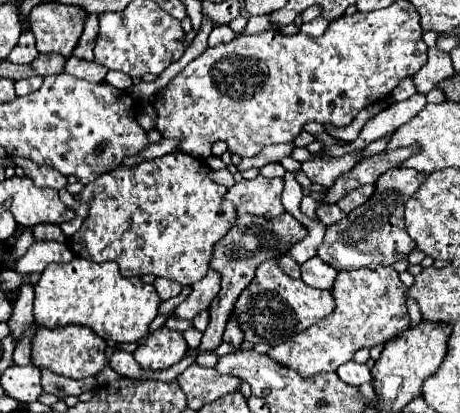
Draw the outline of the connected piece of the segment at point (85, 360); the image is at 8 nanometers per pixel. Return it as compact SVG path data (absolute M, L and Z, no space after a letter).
M37 326L33 338L31 338L31 364L37 368L53 370L55 374L69 376L69 378L87 378L95 376L105 364L105 340L93 334L87 326L63 326L63 328L43 328Z

